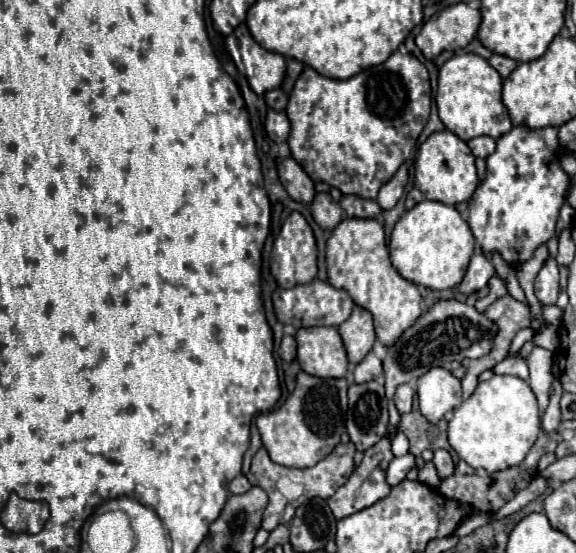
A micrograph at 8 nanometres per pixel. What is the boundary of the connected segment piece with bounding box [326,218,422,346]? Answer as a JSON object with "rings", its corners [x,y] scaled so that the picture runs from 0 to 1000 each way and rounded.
{"rings":[[[597,394],[566,438],[566,481],[569,510],[580,521],[601,524],[615,550],[646,564],[653,608],[667,626],[681,626],[688,611],[733,568],[733,535],[726,517],[698,503],[681,481],[667,409],[653,394]]]}

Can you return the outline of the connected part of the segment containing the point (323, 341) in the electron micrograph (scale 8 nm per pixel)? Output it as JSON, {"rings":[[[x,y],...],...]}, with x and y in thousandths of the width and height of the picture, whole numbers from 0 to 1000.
{"rings":[[[580,590],[521,593],[514,600],[517,655],[528,673],[552,684],[597,684],[604,673],[604,647]]]}

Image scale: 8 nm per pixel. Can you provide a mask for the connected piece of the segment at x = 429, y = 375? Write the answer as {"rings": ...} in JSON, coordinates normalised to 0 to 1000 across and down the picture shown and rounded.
{"rings":[[[750,665],[726,684],[722,694],[729,745],[743,763],[764,763],[774,745],[785,745],[802,731],[799,687],[774,665]]]}

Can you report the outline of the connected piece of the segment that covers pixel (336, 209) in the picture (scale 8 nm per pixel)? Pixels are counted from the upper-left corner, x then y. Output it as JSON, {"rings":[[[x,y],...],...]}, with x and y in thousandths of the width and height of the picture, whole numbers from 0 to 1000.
{"rings":[[[552,347],[545,354],[545,362],[538,365],[538,380],[549,405],[566,416],[576,416],[597,394],[597,383],[587,365],[576,365],[576,354],[566,347]]]}

